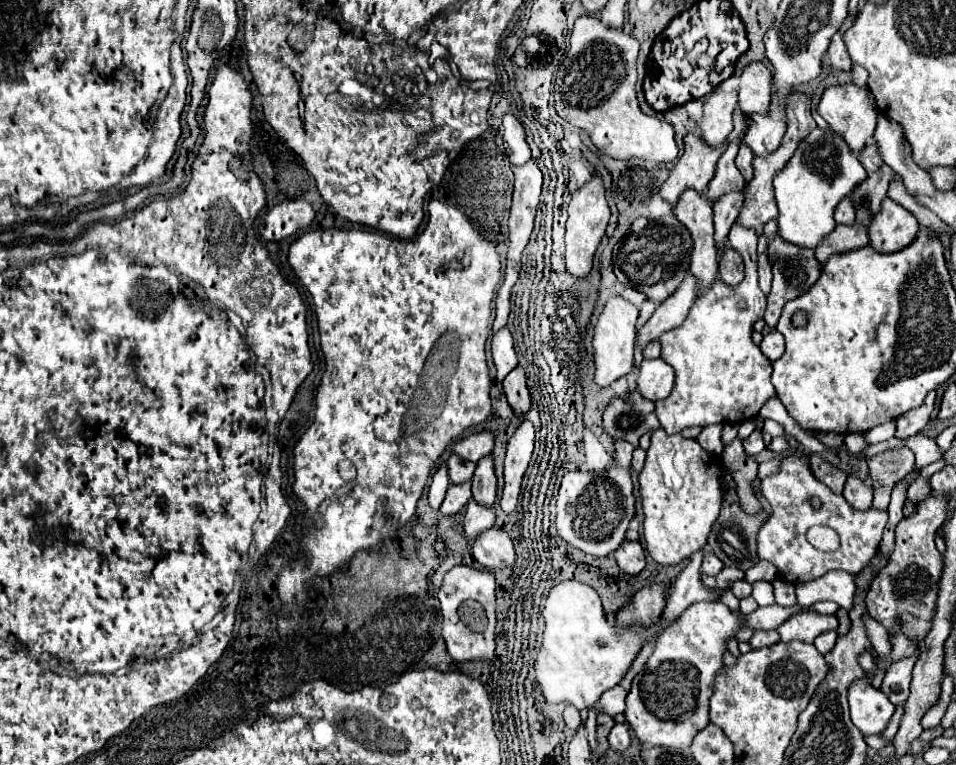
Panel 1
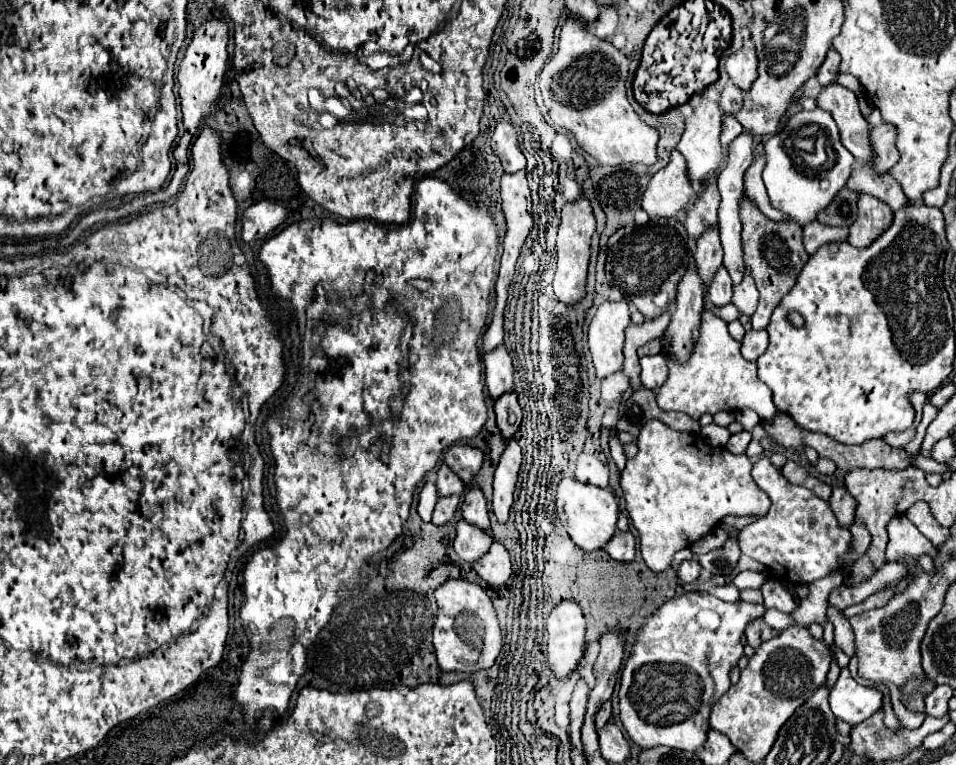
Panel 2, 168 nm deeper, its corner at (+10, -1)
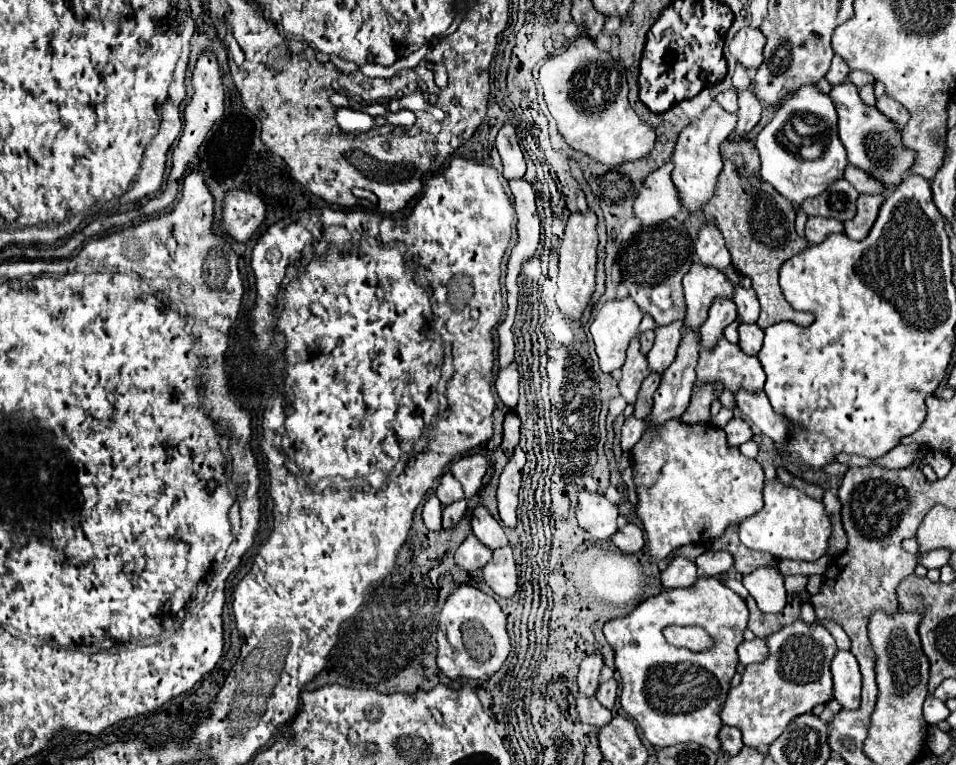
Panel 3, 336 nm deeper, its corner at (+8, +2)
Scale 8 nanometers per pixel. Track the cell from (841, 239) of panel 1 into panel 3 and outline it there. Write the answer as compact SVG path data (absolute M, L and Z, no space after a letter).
M809 217L805 223L805 237L809 243L821 243L831 233L841 233L843 223L827 217Z

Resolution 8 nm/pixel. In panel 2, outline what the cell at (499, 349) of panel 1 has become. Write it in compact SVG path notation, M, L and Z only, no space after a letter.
M497 346L493 352L483 354L485 382L491 398L499 398L503 392L513 390L513 364L505 346Z

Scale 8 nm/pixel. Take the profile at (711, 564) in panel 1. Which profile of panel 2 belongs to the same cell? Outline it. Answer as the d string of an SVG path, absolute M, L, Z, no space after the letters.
M685 560L685 562L681 562L677 574L683 582L695 582L701 574L701 564L697 560Z

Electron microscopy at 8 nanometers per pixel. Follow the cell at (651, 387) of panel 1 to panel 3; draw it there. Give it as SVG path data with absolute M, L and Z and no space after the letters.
M673 321L671 325L663 325L655 329L655 343L647 353L649 369L655 373L663 373L677 355L677 347L681 343L681 321Z

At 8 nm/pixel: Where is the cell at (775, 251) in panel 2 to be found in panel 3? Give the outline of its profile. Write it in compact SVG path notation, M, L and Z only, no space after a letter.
M743 139L723 141L723 169L715 197L705 205L705 221L711 221L723 235L733 259L733 267L751 279L751 285L761 303L761 317L757 325L767 329L781 321L793 321L807 327L815 317L811 313L797 312L787 303L779 287L779 267L789 257L801 253L809 243L795 233L795 207L781 193L775 193L767 181L759 177L759 155L753 143Z

